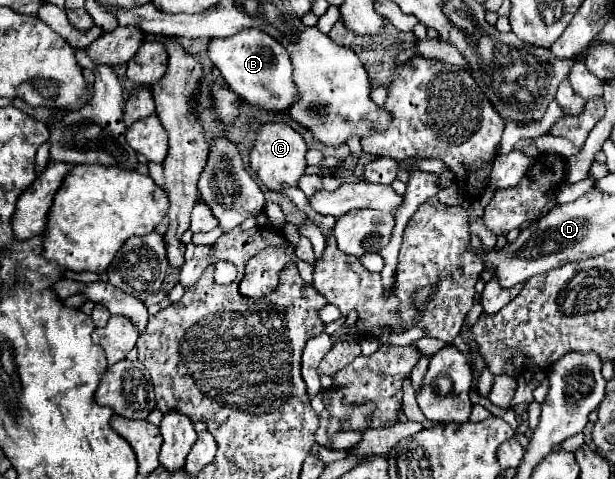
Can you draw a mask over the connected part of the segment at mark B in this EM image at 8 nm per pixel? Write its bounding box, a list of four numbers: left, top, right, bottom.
[207,28,297,114]

